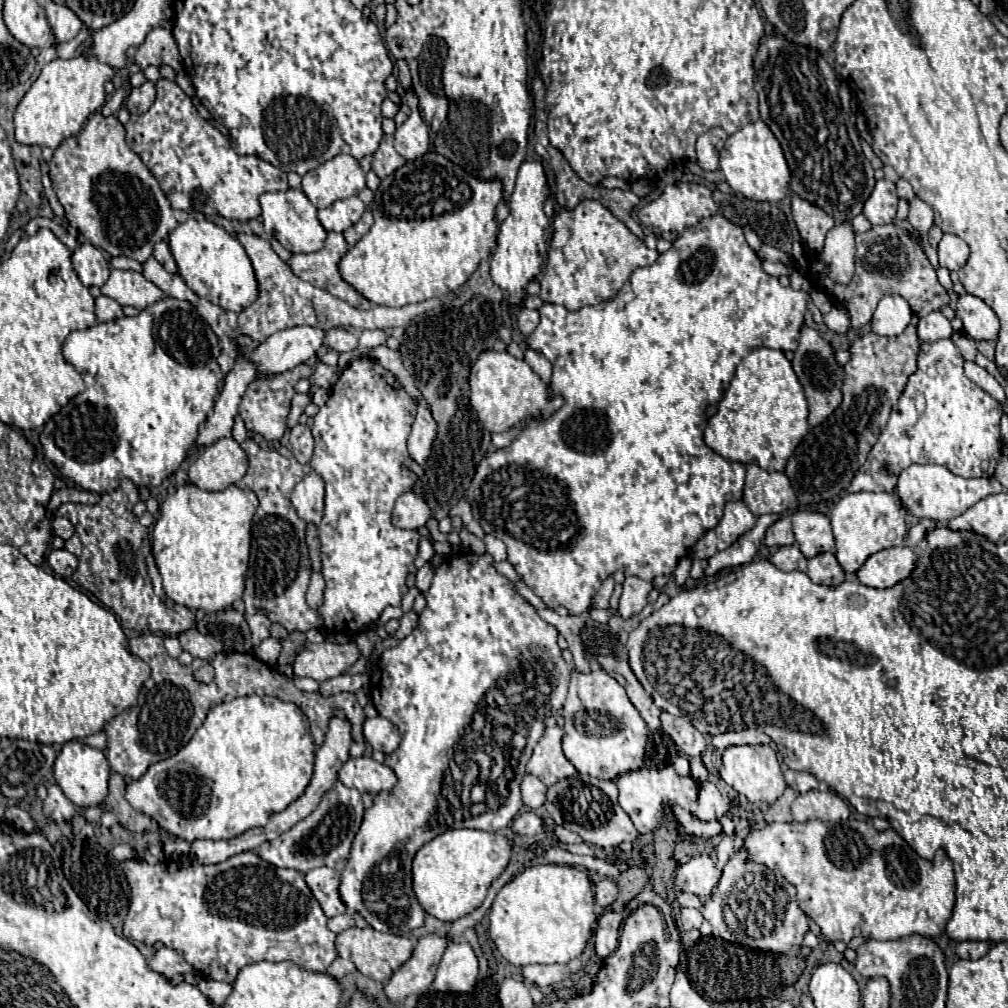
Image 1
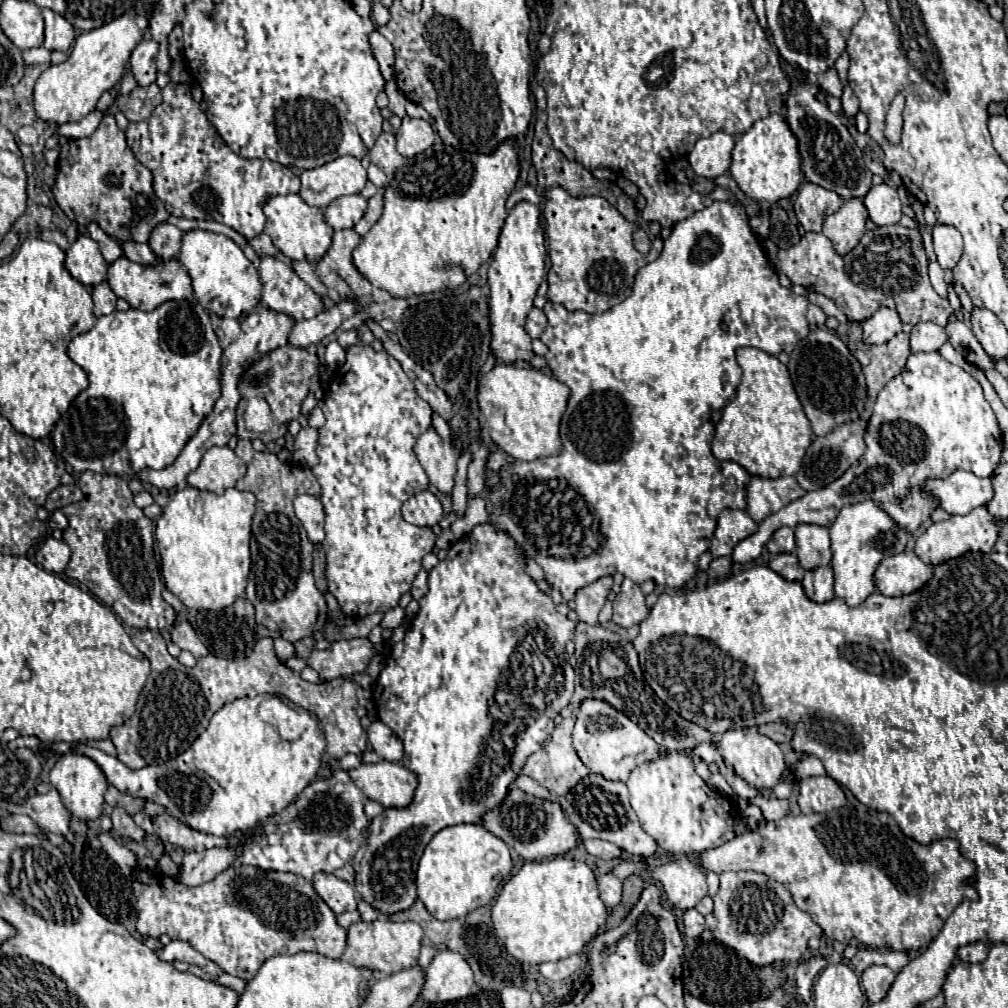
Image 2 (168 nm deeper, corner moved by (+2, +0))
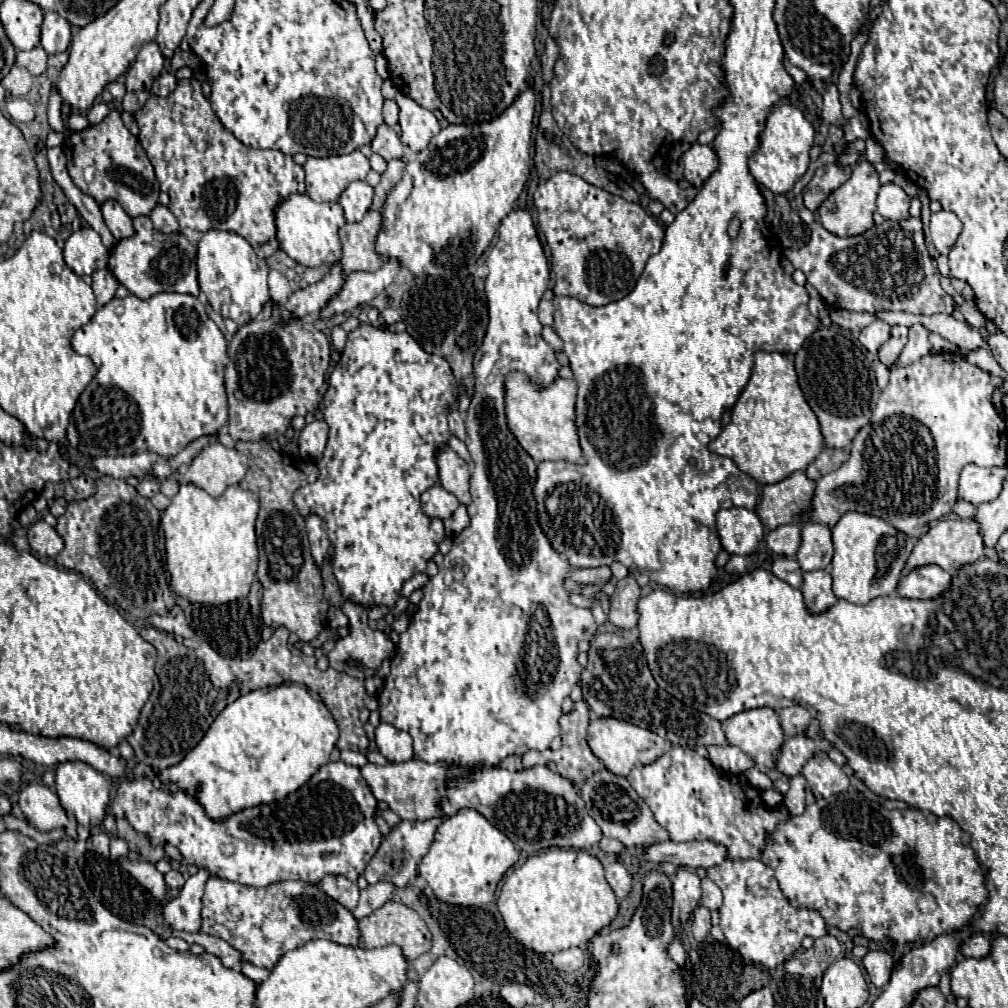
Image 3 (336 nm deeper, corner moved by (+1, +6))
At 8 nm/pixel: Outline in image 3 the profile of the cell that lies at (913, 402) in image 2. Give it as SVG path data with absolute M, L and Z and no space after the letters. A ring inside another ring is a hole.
M929 354L929 356L923 356L921 360L909 364L909 366L897 366L893 364L891 366L891 380L889 380L889 386L881 392L879 396L879 402L871 414L871 422L861 428L857 432L857 436L853 438L853 444L851 444L851 456L847 462L843 462L843 466L835 472L829 472L825 476L821 476L817 480L817 488L815 488L815 496L811 500L811 506L805 514L797 516L797 522L819 522L819 524L827 524L827 526L835 526L837 520L849 512L849 510L857 510L857 512L865 512L865 514L873 514L873 516L879 516L883 518L885 522L889 522L891 526L895 526L897 530L905 532L907 536L921 536L923 534L923 526L931 520L937 520L945 514L951 514L951 506L955 504L957 500L957 478L959 478L959 472L965 464L977 464L977 466L1003 466L1007 464L1007 422L997 414L993 402L991 402L991 396L993 396L993 386L989 382L989 376L987 372L983 372L981 368L977 368L975 364L969 364L961 354Z

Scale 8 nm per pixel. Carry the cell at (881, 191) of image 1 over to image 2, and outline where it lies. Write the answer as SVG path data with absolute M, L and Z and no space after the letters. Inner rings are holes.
M888 184L872 186L864 196L864 204L868 208L870 220L874 220L878 226L898 224L902 218L902 202L898 198L898 192Z

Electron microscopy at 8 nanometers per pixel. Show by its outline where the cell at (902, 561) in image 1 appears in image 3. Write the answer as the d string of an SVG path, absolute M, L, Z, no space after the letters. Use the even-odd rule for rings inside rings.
M927 564L921 568L913 568L909 574L901 576L897 594L905 598L921 598L929 600L945 592L951 584L951 574L941 570L935 564Z

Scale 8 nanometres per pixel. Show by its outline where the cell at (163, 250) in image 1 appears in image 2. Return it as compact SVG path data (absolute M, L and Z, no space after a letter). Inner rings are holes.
M162 222L158 224L152 234L150 234L150 248L152 252L162 258L162 260L168 260L168 258L176 258L178 252L180 252L180 246L182 246L182 236L184 232L178 230L174 224L170 222Z

